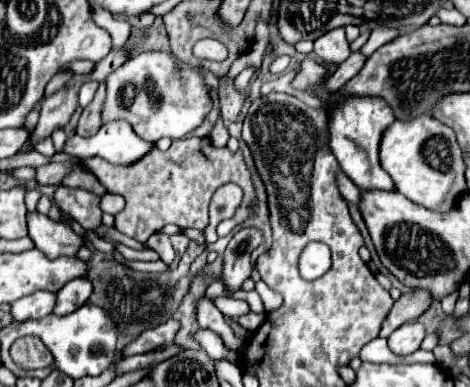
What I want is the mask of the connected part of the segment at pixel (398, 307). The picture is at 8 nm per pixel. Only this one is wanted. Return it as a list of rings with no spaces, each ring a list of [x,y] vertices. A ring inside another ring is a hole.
[[[414,289],[410,293],[400,295],[400,299],[394,301],[390,313],[386,315],[386,321],[382,323],[380,335],[390,337],[390,333],[394,329],[398,329],[402,323],[418,319],[430,305],[432,305],[432,297],[430,297],[430,293],[426,293],[422,289]]]

